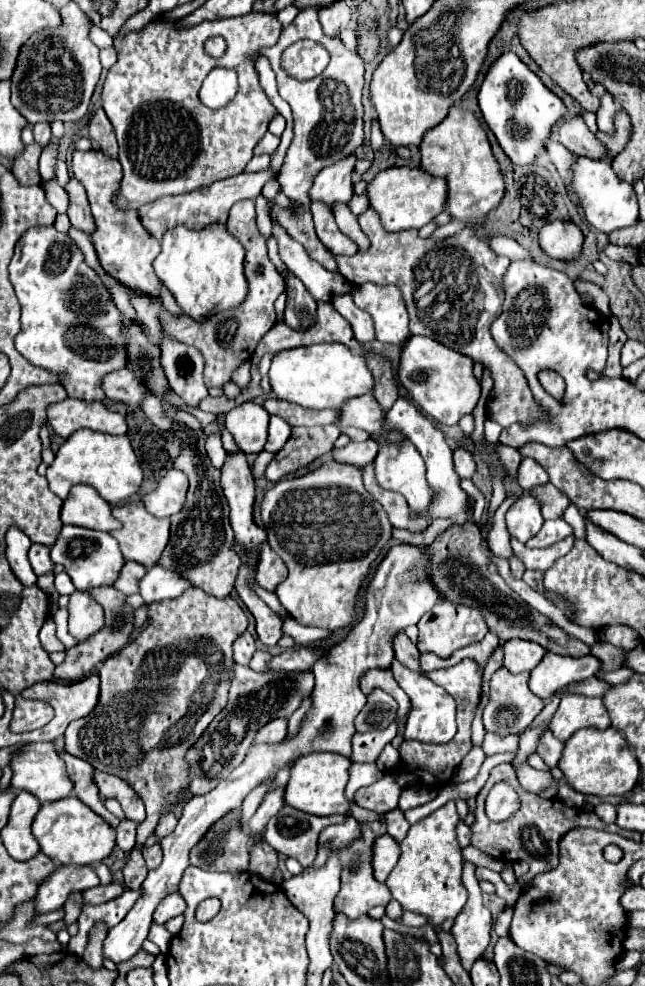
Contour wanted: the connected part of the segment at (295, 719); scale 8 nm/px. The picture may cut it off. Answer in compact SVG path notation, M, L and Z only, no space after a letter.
M304 699L304 703L302 703L302 707L290 717L290 731L288 731L288 737L286 739L290 739L296 731L298 731L298 727L300 727L300 721L302 721L302 717L304 717L304 713L308 711L308 707L310 707L310 699Z

